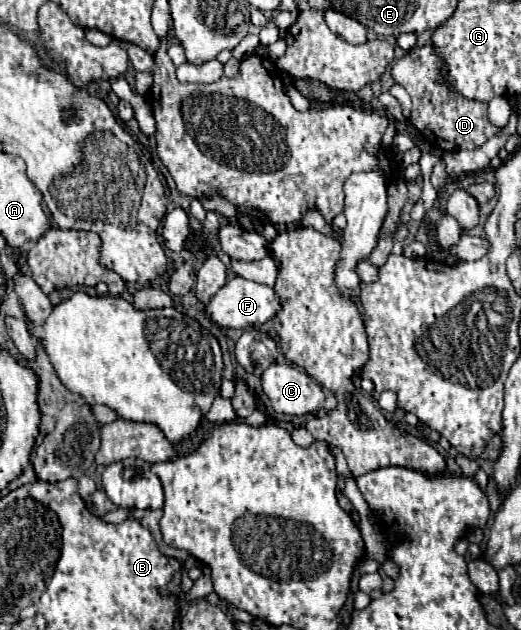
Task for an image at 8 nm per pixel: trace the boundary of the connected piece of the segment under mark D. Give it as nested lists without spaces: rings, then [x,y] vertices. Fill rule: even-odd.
[[[425,45],[421,49],[411,49],[401,59],[393,63],[391,77],[397,85],[405,87],[407,93],[413,99],[411,109],[411,123],[429,139],[433,147],[441,147],[443,151],[449,149],[475,149],[481,147],[487,139],[499,133],[497,127],[493,127],[487,119],[487,103],[481,101],[469,101],[461,97],[459,93],[451,91],[449,87],[441,85],[437,79],[443,73],[443,63],[435,55],[431,45]]]

